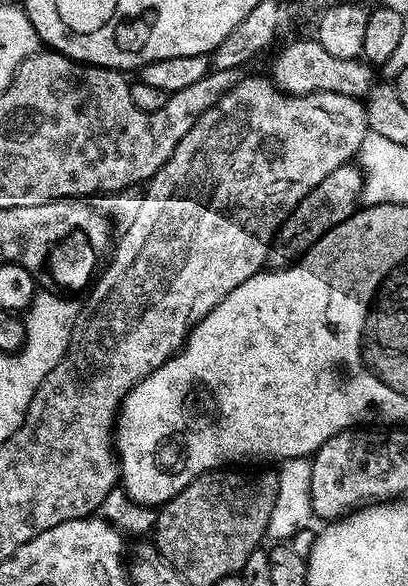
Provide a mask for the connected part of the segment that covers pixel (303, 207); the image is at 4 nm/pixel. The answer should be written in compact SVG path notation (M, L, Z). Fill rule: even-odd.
M352 162L344 163L335 173L327 173L299 205L295 205L293 212L283 221L281 228L274 235L272 243L269 245L269 256L267 263L270 268L280 269L296 263L302 255L306 255L320 239L335 225L347 221L359 210L361 203L361 190L365 184L365 177L361 174L360 166Z

